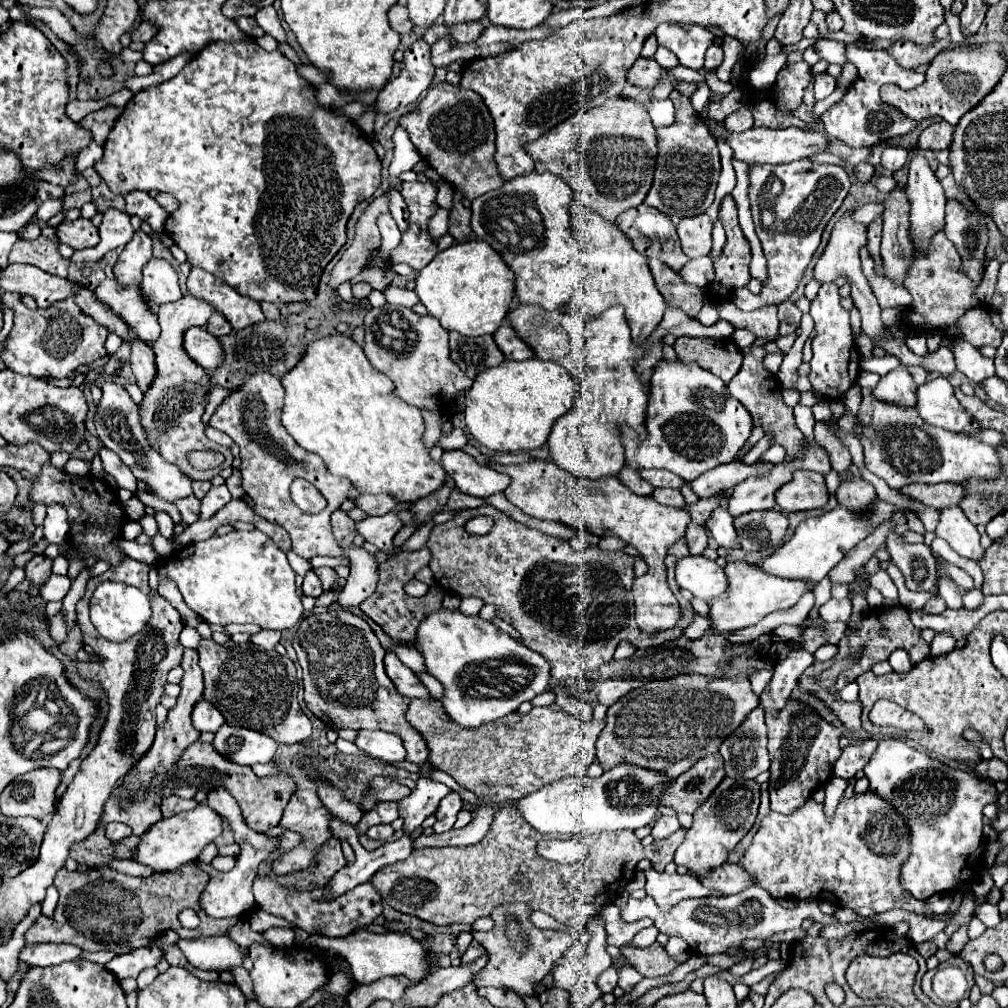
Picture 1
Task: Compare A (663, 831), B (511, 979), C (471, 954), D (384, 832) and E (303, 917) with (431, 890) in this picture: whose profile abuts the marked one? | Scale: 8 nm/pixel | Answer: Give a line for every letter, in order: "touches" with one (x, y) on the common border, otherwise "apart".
A: touches (668, 835)
B: touches (513, 902)
C: apart
D: apart
E: touches (377, 891)

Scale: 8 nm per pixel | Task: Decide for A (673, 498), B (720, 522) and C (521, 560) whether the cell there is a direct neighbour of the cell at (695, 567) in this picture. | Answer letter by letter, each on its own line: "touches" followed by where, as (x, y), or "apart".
A: apart
B: apart
C: touches (675, 568)

